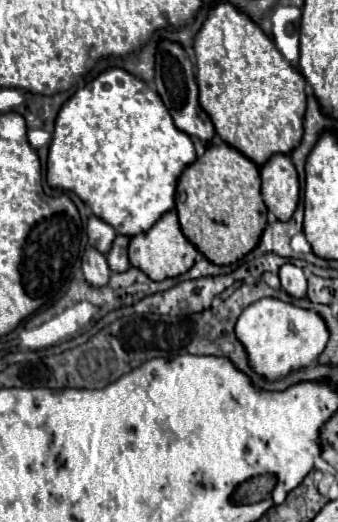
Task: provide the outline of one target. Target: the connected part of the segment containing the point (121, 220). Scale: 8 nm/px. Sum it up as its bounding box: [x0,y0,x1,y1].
[46,66,196,236]

